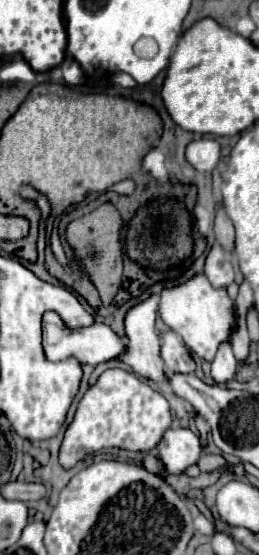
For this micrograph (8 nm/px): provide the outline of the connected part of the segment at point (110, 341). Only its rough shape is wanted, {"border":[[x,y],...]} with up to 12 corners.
{"border":[[43,316],[43,348],[53,362],[117,360],[127,344],[107,326],[69,330]]}

